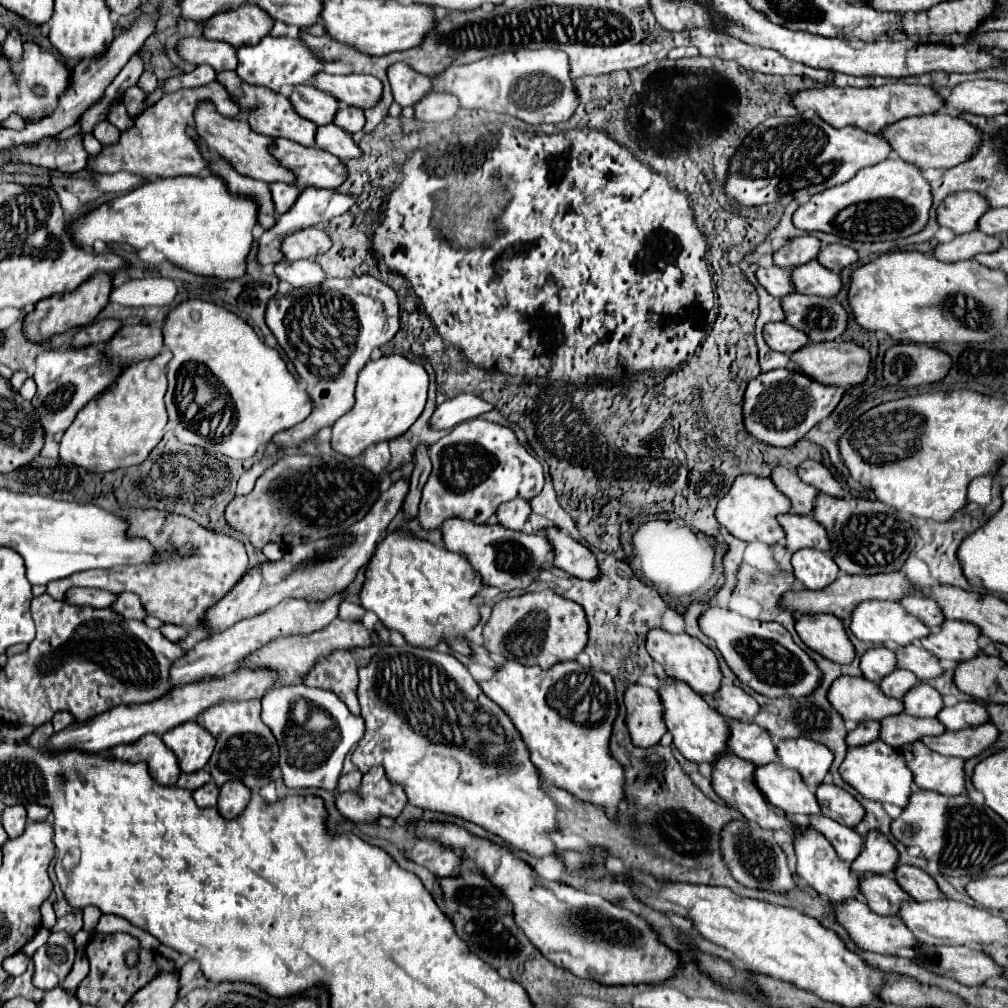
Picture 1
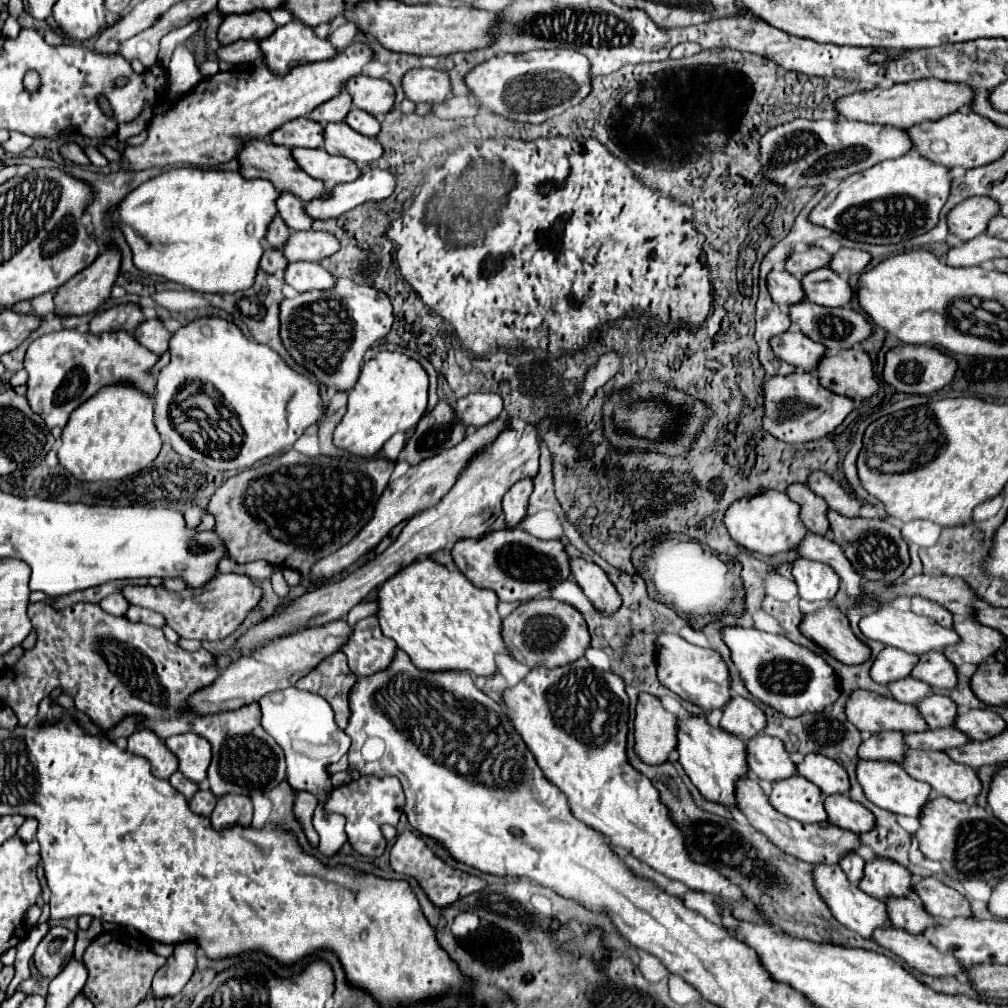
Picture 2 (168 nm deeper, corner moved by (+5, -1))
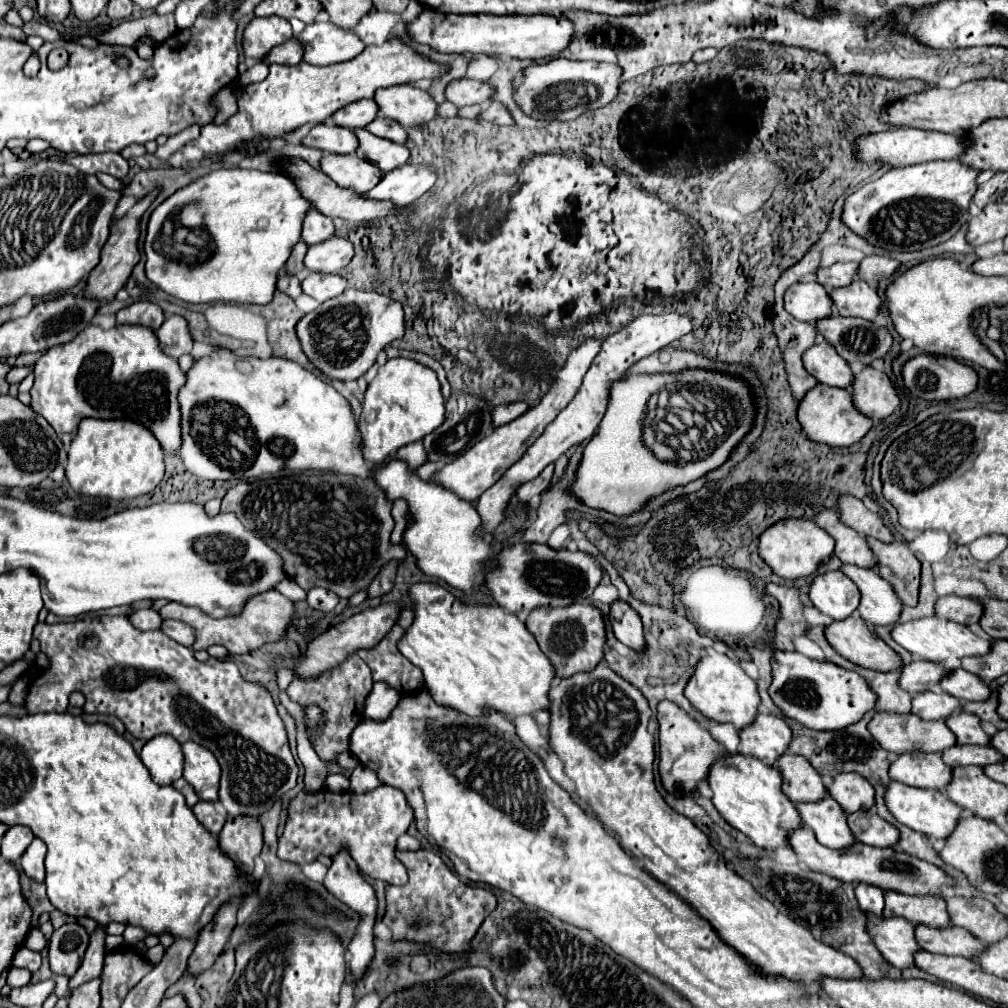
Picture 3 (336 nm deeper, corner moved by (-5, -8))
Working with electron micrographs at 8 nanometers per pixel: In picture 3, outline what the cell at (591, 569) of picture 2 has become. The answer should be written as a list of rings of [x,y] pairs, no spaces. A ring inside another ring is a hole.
[[[614,600],[610,604],[610,614],[608,614],[608,622],[612,626],[614,636],[634,648],[634,650],[642,650],[644,648],[644,632],[642,632],[642,622],[640,616],[636,616],[634,608],[628,608],[628,604],[624,604],[622,600]]]

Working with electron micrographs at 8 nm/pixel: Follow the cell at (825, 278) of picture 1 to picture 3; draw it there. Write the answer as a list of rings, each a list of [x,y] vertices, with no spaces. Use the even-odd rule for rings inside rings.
[[[854,280],[852,284],[848,284],[848,288],[834,288],[830,292],[830,298],[842,316],[874,320],[880,308],[880,296],[876,288],[868,286],[862,280]]]

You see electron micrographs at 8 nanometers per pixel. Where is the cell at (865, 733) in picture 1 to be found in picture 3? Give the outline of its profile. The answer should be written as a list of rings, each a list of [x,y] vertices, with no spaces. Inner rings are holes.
[[[908,752],[890,762],[888,774],[892,780],[916,788],[944,788],[952,778],[952,768],[946,766],[940,754]]]

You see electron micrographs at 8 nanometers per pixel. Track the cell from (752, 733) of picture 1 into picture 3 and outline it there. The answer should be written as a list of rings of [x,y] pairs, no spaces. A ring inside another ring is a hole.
[[[784,752],[784,756],[776,760],[776,766],[782,772],[782,790],[792,802],[816,802],[824,798],[826,788],[820,774],[808,764],[808,760]]]

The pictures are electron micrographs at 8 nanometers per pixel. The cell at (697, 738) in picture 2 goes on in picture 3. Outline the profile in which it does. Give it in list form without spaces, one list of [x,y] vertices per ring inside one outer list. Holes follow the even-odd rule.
[[[726,754],[724,758],[716,760],[708,774],[708,784],[714,792],[712,802],[720,816],[734,826],[736,830],[744,832],[756,846],[766,850],[774,850],[776,846],[786,846],[786,834],[792,828],[800,826],[800,816],[794,804],[782,792],[782,778],[774,766],[760,764],[754,756],[744,754]]]

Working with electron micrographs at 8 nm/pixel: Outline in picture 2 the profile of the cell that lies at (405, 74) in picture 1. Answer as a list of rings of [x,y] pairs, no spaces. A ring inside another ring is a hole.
[[[412,69],[404,77],[406,97],[414,103],[442,103],[452,97],[452,83],[446,71]]]

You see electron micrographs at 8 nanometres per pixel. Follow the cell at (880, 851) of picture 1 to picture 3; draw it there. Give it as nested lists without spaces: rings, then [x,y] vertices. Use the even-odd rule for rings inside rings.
[[[884,892],[884,916],[902,916],[910,922],[922,922],[932,928],[948,926],[946,902],[936,896],[902,896],[900,892]]]

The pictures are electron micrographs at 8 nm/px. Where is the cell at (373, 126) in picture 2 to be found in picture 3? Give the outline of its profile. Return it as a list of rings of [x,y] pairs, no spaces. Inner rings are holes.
[[[376,116],[376,120],[372,120],[372,124],[366,126],[366,130],[378,138],[388,138],[398,144],[406,142],[406,130],[398,122],[384,116]]]

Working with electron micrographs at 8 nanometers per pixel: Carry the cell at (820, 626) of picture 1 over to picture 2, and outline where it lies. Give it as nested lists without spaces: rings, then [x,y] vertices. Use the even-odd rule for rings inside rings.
[[[824,607],[806,615],[800,629],[840,663],[860,665],[870,659],[870,647],[854,635],[848,617],[834,607]]]

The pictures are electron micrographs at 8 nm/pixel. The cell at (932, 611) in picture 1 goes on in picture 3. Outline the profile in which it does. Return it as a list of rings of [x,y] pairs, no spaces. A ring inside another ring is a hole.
[[[946,596],[936,602],[936,616],[948,618],[958,624],[976,624],[982,616],[982,604],[972,598],[958,598],[958,596]]]

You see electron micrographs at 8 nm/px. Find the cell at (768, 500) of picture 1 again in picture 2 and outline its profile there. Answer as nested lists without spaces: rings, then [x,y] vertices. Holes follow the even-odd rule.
[[[760,493],[736,501],[736,505],[726,511],[724,523],[730,531],[730,537],[744,549],[760,555],[778,555],[796,549],[808,533],[806,525],[802,525],[798,517],[798,511],[798,505],[786,493]]]

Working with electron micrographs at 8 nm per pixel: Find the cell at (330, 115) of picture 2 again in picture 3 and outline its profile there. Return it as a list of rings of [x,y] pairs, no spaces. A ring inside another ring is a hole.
[[[358,100],[340,108],[340,112],[334,112],[332,120],[336,126],[342,128],[364,128],[368,122],[376,118],[376,114],[378,106],[374,100]]]

